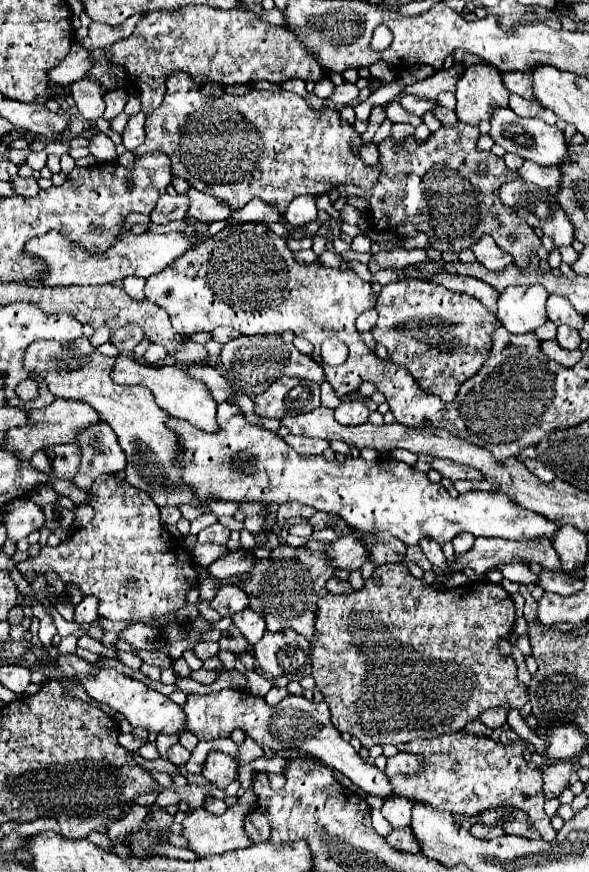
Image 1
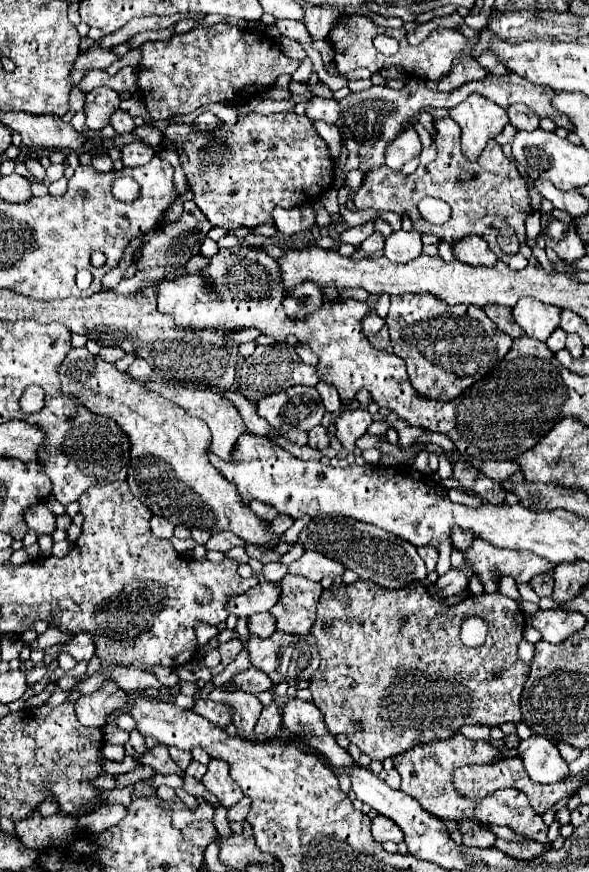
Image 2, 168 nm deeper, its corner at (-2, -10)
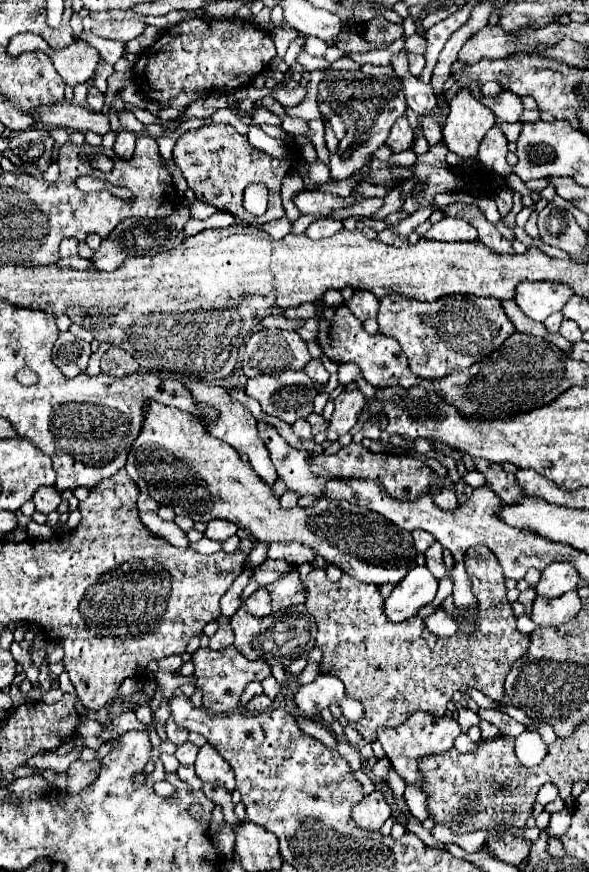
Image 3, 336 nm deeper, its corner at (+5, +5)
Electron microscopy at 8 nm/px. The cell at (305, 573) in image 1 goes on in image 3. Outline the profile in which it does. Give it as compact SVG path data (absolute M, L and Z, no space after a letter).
M292 570L290 574L278 578L274 584L268 584L266 590L272 596L272 608L276 612L284 610L288 606L306 602L306 596L304 596L304 590L302 590L302 582L300 582L296 570Z

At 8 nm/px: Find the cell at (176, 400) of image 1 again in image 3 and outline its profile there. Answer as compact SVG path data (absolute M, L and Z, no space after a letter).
M188 382L186 388L192 392L192 396L194 396L194 400L196 400L198 404L208 404L208 406L212 406L212 408L216 408L216 410L220 412L218 420L208 424L208 426L210 426L210 434L216 436L216 438L220 438L220 440L224 440L226 444L230 444L236 452L244 452L244 454L250 458L250 464L252 464L254 472L256 472L268 486L274 486L274 482L276 482L278 476L276 476L276 472L274 472L274 466L272 466L272 462L270 462L270 454L268 454L266 446L262 444L260 436L256 434L256 420L254 420L254 416L252 416L240 402L232 400L232 396L228 394L226 388L220 388L220 386L204 386L204 384L198 384L198 382Z

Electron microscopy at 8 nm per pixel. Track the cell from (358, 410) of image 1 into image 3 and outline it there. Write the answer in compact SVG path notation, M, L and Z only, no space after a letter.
M344 390L336 400L334 414L330 418L330 430L334 430L338 436L352 430L352 426L360 420L362 408L366 404L366 396L360 390Z

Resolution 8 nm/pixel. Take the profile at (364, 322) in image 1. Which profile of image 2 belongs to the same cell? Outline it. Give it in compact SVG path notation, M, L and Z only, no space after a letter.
M371 311L371 313L365 315L365 319L363 319L363 333L369 337L369 335L377 333L383 325L385 325L385 321L383 321L375 311Z

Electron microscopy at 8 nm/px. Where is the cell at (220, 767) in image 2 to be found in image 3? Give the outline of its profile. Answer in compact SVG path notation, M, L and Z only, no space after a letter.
M210 744L200 748L194 768L196 768L196 776L202 782L218 784L230 792L236 788L236 780L234 780L234 772L232 772L230 764Z

